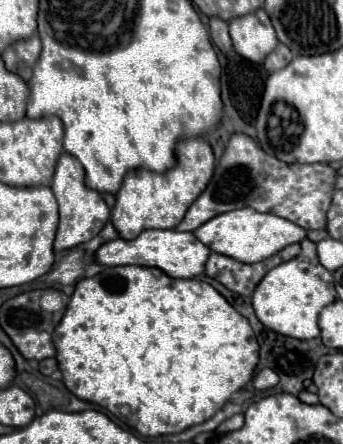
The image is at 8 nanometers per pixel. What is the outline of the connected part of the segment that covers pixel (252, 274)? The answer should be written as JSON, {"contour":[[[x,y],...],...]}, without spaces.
{"contour":[[[290,244],[284,250],[280,250],[278,254],[270,256],[262,262],[244,264],[244,262],[238,262],[234,258],[212,252],[208,262],[206,262],[206,276],[216,278],[228,290],[232,290],[240,296],[250,296],[254,292],[254,288],[258,286],[258,282],[266,276],[266,272],[270,272],[278,264],[292,260],[298,254],[300,254],[300,244]]]}

